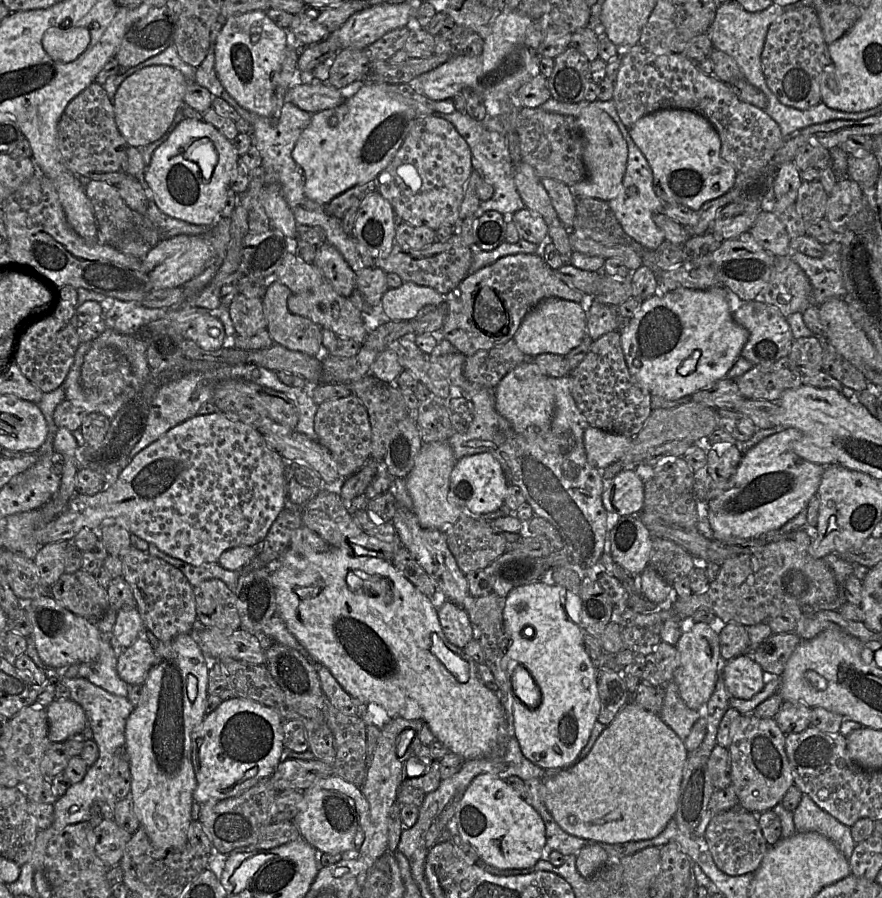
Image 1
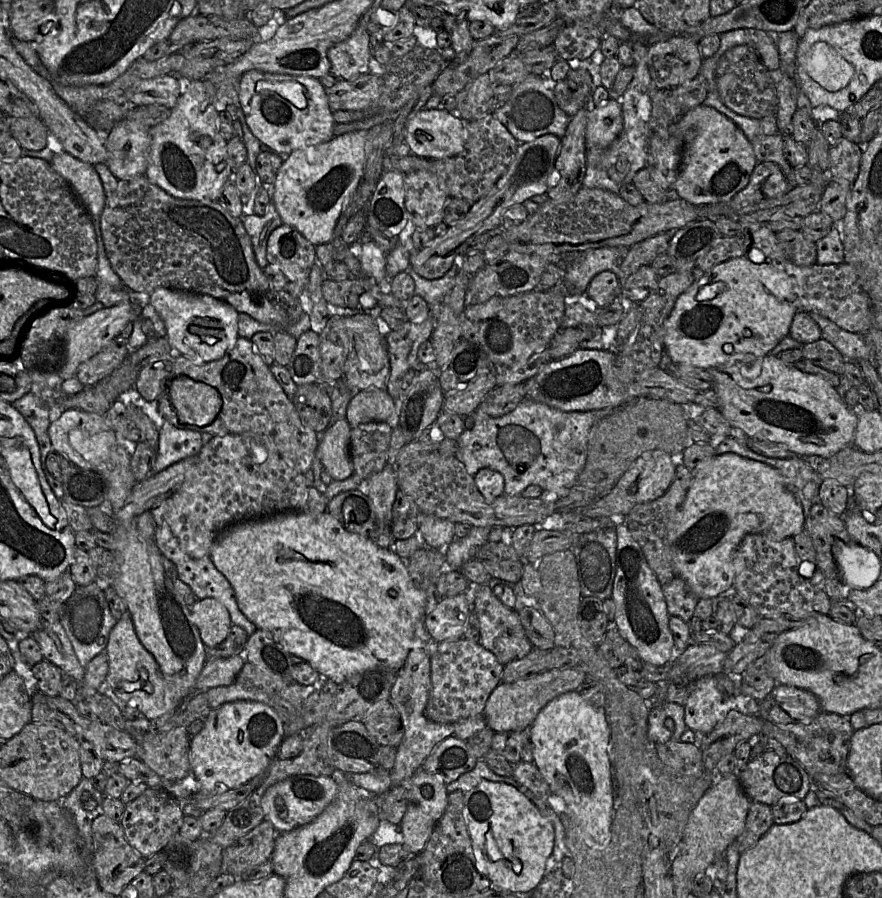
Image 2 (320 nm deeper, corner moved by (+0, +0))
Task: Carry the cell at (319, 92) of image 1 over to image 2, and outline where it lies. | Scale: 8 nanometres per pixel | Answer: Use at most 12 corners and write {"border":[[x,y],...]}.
{"border":[[441,109],[419,110],[405,124],[411,154],[460,154],[466,122]]}

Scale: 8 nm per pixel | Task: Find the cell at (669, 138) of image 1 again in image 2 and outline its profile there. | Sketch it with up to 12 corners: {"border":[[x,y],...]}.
{"border":[[698,105],[668,132],[686,142],[673,187],[727,203],[758,163],[732,120]]}

